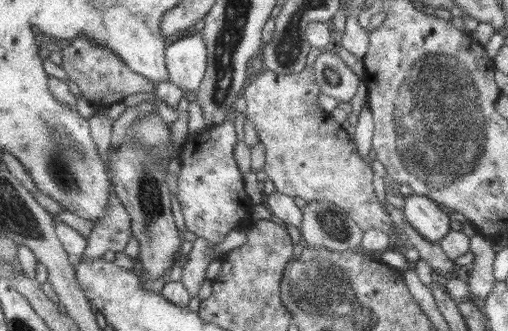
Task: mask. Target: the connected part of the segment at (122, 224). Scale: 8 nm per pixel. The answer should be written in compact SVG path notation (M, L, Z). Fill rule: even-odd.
M108 157L101 159L104 167L107 168L106 175L110 181L108 188L109 206L106 215L95 224L90 237L87 237L86 250L82 254L82 261L90 263L94 259L100 259L107 251L114 253L122 252L133 233L131 230L131 219L126 208L122 205L122 200L118 200L112 176L108 168Z

